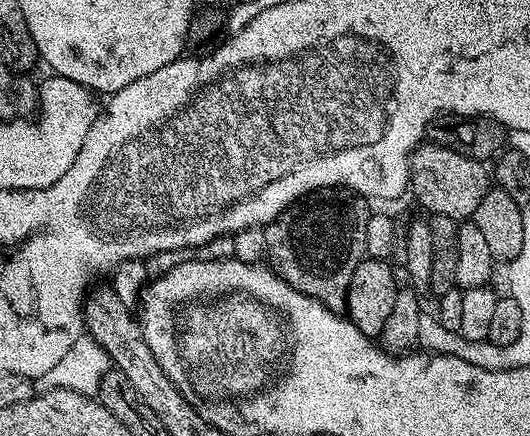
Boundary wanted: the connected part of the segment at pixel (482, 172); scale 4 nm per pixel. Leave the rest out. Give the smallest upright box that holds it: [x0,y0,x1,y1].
[409,141,491,221]

